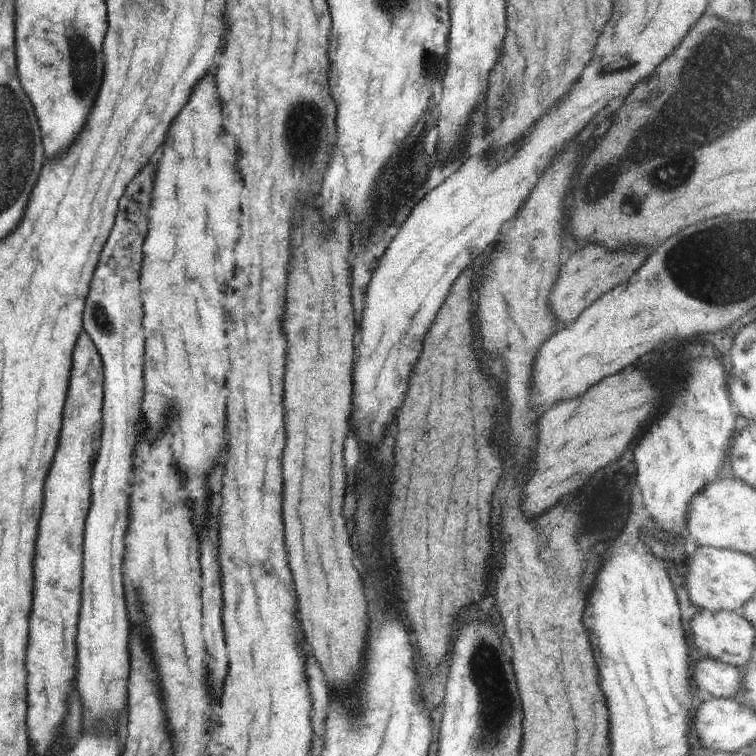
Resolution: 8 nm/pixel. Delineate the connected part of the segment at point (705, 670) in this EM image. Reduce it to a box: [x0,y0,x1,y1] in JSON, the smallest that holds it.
[692,657,743,699]

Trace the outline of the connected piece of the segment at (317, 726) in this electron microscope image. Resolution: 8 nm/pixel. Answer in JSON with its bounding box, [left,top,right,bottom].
[308,654,330,748]

